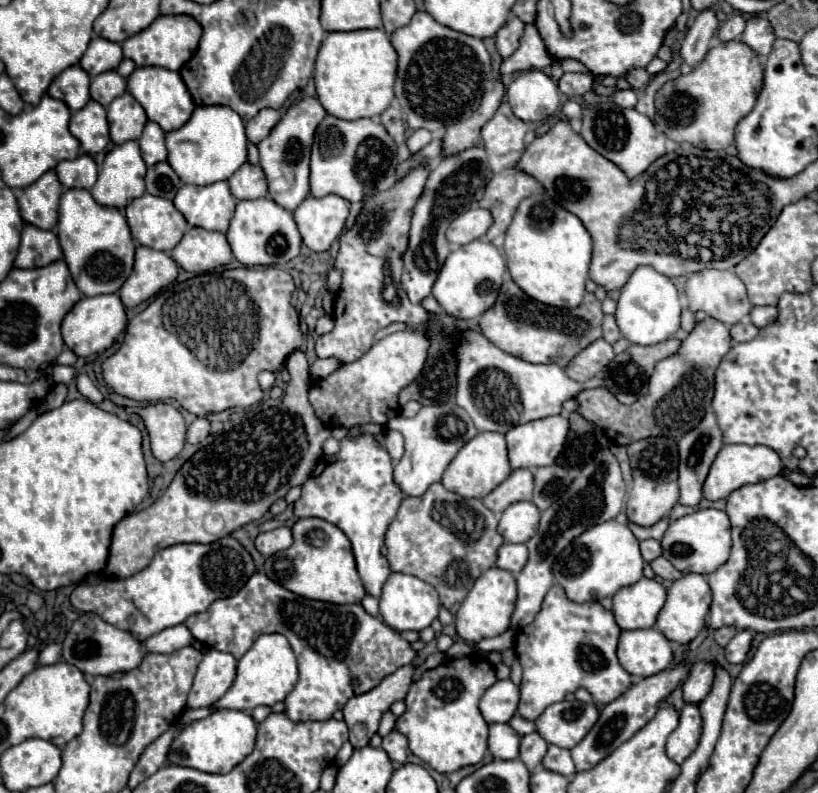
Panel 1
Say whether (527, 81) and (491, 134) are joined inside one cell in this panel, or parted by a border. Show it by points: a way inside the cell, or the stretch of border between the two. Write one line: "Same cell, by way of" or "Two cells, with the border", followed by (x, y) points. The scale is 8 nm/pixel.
Two cells, with the border (504, 100), (508, 101), (512, 112), (520, 120), (531, 125)

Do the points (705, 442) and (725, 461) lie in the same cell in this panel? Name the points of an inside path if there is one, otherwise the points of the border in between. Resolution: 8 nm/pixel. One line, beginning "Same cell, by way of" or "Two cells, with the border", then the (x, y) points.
Two cells, with the border (703, 497), (704, 482), (708, 477), (718, 452), (725, 445)

